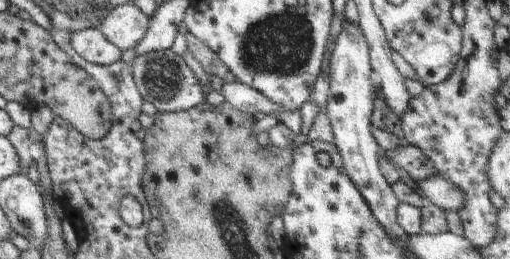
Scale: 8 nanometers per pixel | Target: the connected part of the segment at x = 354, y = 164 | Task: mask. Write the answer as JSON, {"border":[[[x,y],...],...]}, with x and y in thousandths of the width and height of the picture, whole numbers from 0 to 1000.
{"border":[[[678,77],[659,147],[647,220],[647,344],[641,398],[643,452],[655,517],[655,560],[667,587],[675,660],[684,676],[700,734],[725,795],[731,834],[757,888],[759,911],[775,938],[798,938],[802,903],[782,873],[776,803],[784,784],[767,714],[747,672],[741,637],[745,564],[727,517],[727,436],[735,382],[735,328],[724,305],[729,255],[724,174],[704,97]]]}

